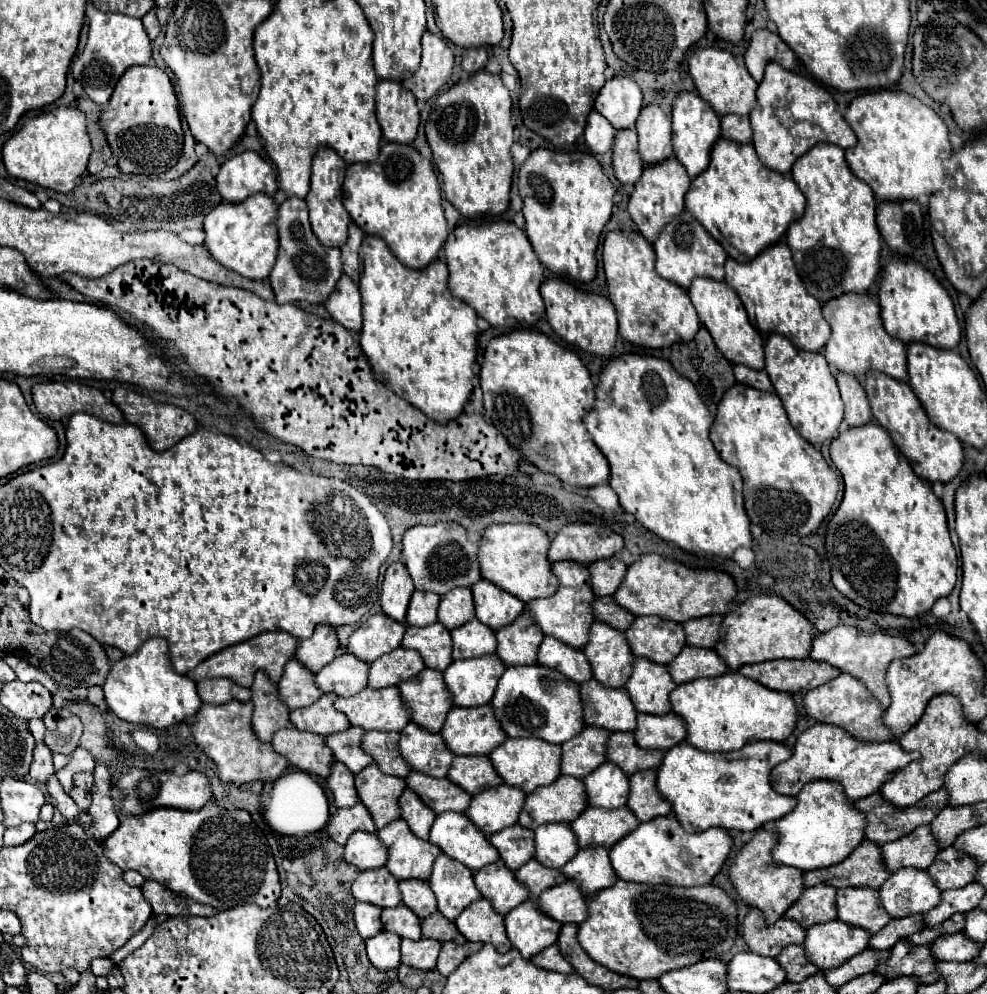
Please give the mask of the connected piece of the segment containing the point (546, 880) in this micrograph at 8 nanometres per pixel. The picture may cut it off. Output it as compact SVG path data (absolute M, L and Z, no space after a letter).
M538 860L526 862L522 868L516 870L516 876L518 876L518 880L522 884L528 886L532 898L538 898L544 890L548 890L552 886L558 886L558 884L562 884L566 880L566 876L562 876L560 870L546 868Z

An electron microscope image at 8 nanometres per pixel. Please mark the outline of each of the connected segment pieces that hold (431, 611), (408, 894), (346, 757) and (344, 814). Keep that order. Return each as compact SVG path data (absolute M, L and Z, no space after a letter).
M416 590L412 594L412 600L410 600L410 606L408 606L406 622L410 626L428 626L428 624L434 624L436 622L438 604L440 604L440 596L438 594Z
M402 880L400 892L402 892L402 904L412 908L420 918L426 918L438 910L434 892L426 880Z
M348 728L346 732L338 732L338 734L330 734L326 736L326 744L332 748L334 758L342 764L346 764L350 768L350 772L358 774L362 768L366 768L368 764L374 762L374 758L370 758L370 754L362 752L362 736L364 730L362 728Z
M358 802L356 806L352 808L342 808L338 810L330 822L328 822L328 834L332 840L336 840L338 844L346 844L350 834L356 832L356 830L364 830L364 832L374 832L376 826L374 826L374 820L368 812L368 808Z

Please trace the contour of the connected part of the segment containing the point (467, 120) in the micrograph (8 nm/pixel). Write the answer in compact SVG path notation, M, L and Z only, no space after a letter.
M488 70L474 72L466 82L454 84L450 90L436 98L436 104L426 122L426 140L432 148L432 160L444 176L442 188L446 198L460 210L460 214L472 218L476 214L502 214L510 202L512 186L512 156L510 146L514 144L514 124L512 124L512 98L502 84L500 74Z

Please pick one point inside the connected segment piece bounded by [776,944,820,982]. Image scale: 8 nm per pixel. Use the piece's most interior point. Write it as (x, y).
(793, 959)

